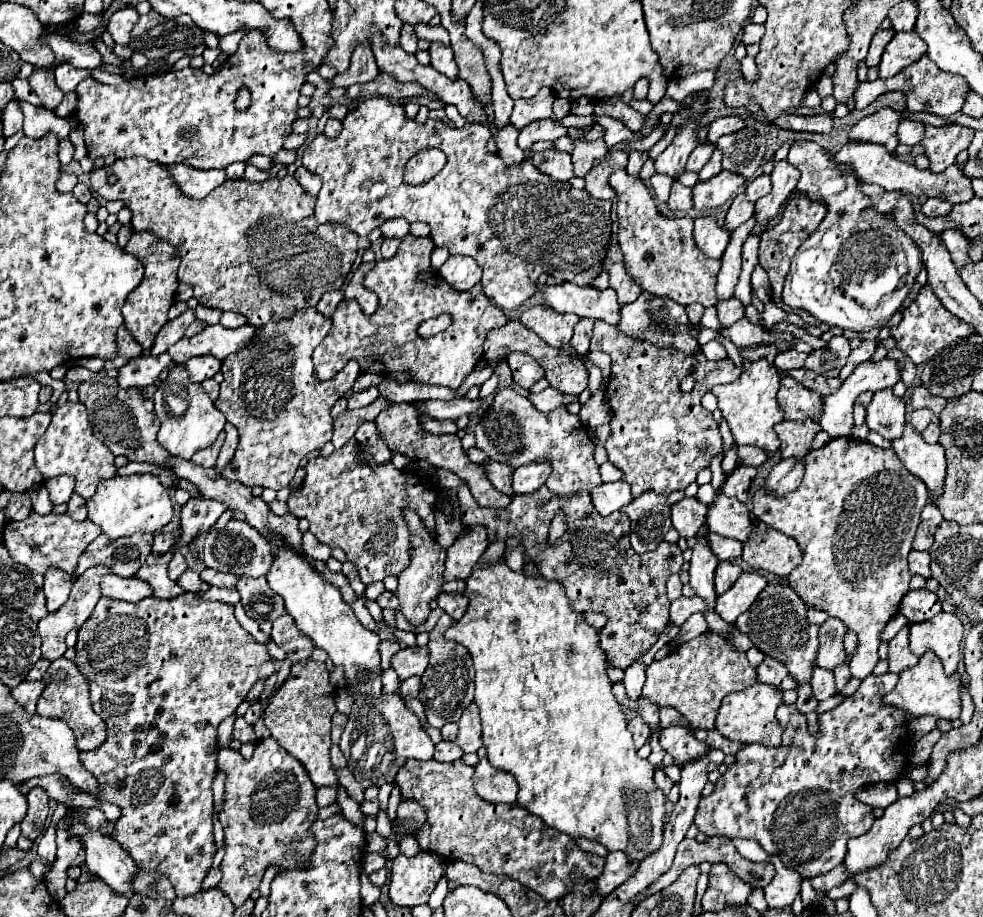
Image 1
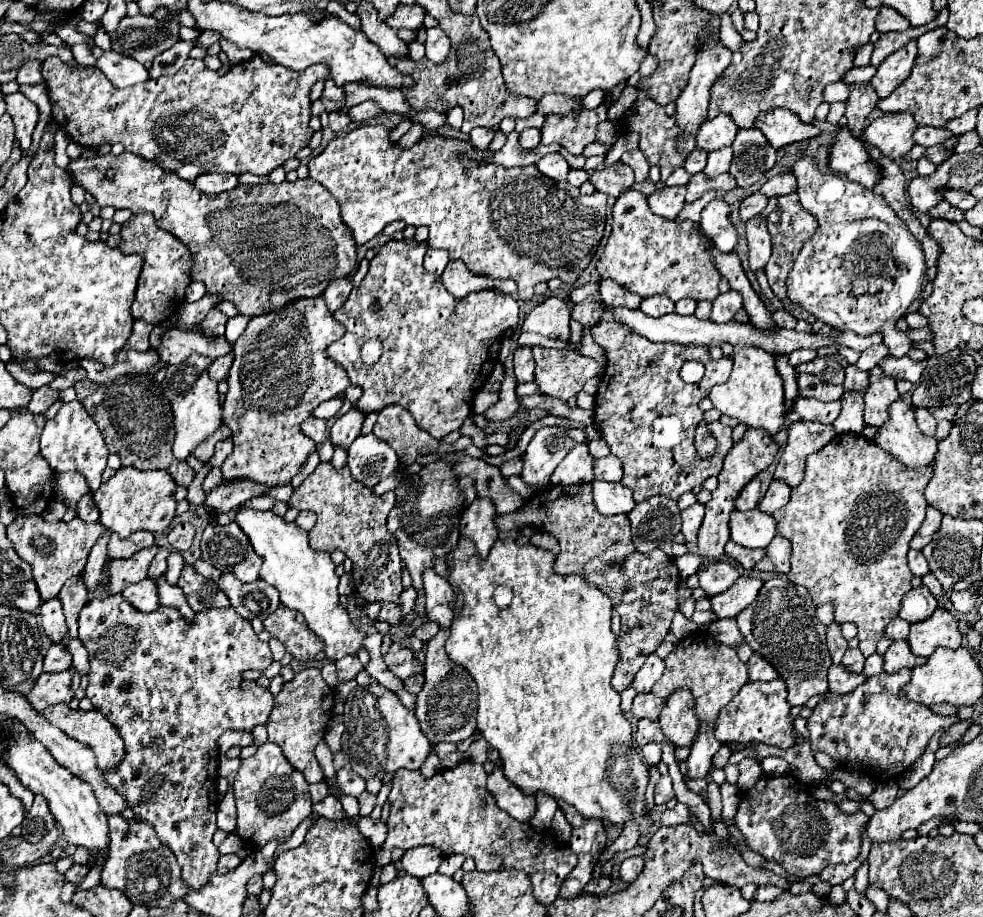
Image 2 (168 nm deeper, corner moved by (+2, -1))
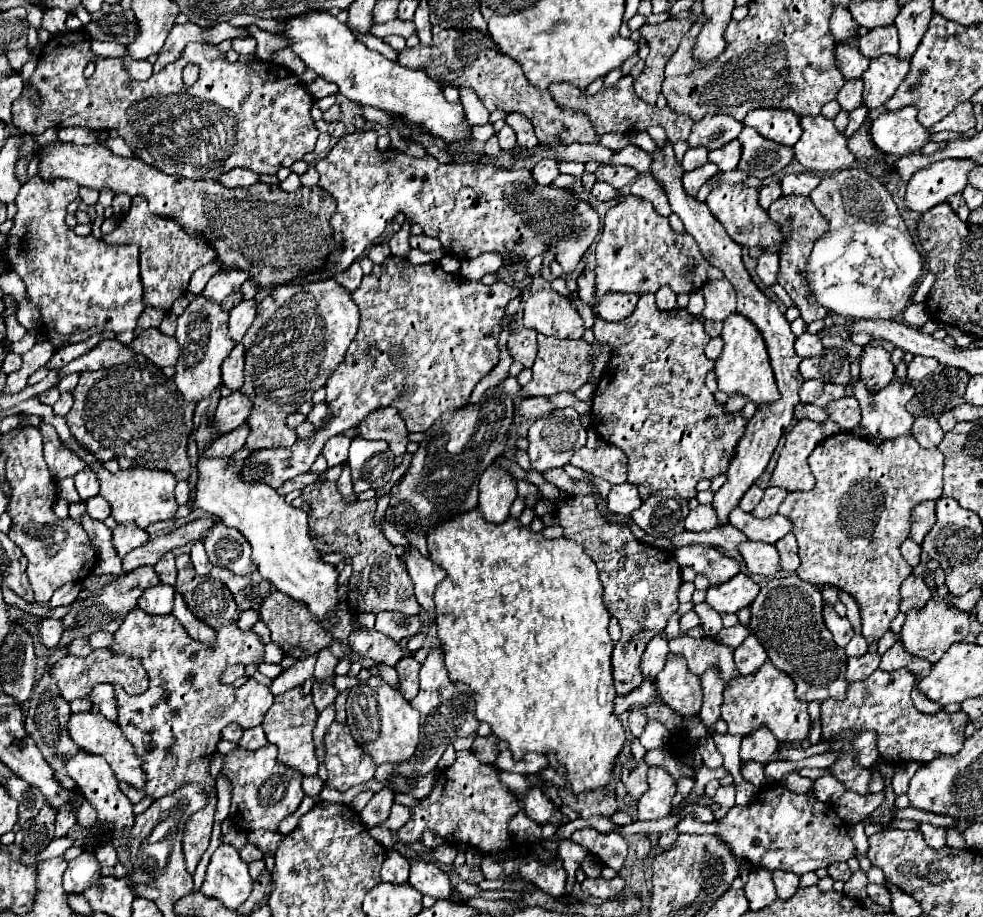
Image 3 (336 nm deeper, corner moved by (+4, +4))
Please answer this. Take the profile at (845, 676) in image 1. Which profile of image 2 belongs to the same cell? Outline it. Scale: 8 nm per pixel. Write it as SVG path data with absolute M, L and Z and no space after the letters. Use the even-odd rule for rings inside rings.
M848 649L842 657L842 665L852 673L862 673L864 669L864 655L860 649Z

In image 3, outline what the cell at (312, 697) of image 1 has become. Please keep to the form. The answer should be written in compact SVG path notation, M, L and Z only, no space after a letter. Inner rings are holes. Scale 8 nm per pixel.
M296 686L274 698L274 704L266 712L264 722L262 722L268 742L278 746L278 760L302 772L304 776L314 776L318 772L318 760L314 756L314 742L312 742L312 730L316 726L318 714L320 712L316 710L312 702L312 694L304 694L302 686Z

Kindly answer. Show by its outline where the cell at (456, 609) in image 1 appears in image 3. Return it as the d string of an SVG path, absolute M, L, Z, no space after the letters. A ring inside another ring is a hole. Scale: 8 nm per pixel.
M408 548L404 554L404 564L408 568L408 574L414 582L414 592L420 602L420 606L434 614L434 588L444 578L444 570L430 562L430 558L422 556L416 548Z

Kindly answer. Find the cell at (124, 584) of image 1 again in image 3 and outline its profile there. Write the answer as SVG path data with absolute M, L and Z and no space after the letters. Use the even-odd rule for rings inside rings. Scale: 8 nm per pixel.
M156 584L142 592L142 598L138 598L138 608L142 608L146 614L170 614L172 600L174 588L166 584Z

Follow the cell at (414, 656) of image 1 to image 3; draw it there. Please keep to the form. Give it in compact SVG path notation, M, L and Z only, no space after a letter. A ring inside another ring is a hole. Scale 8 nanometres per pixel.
M354 630L350 634L350 648L362 658L384 662L388 666L396 666L396 662L404 656L398 642L376 630Z

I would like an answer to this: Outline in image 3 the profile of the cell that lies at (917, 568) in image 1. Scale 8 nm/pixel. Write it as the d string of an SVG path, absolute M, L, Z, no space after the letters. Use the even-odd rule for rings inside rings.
M906 540L906 542L900 546L900 550L902 550L902 556L906 558L906 562L908 562L912 568L920 562L920 552L922 552L920 544L916 544L916 542L912 542L912 540Z

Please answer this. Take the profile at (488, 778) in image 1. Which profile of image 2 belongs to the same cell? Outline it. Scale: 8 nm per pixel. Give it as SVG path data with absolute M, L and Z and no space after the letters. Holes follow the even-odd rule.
M500 767L488 775L488 791L494 795L498 807L512 815L516 821L530 821L534 817L536 797L522 793L520 787L502 775Z

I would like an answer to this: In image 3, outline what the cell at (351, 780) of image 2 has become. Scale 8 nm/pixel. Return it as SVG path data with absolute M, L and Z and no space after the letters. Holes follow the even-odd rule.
M332 722L324 736L324 742L326 742L324 764L328 768L326 786L344 792L352 786L372 780L376 766L366 754L362 754L362 748L354 742L346 724Z

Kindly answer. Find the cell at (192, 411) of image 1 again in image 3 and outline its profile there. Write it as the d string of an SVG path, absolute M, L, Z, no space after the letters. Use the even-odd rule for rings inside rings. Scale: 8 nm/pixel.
M196 296L184 314L178 316L176 338L180 344L180 356L174 366L174 382L186 398L186 402L198 402L210 398L210 394L220 384L220 364L234 348L234 342L228 336L228 312L220 308L220 304L206 302L206 298Z

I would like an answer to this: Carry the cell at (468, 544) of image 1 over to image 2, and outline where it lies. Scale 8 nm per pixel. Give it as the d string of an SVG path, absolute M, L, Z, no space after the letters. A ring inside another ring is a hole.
M478 497L472 501L472 505L466 509L462 523L460 523L460 533L478 545L478 555L484 559L492 547L492 543L498 539L496 531L496 505L488 497Z

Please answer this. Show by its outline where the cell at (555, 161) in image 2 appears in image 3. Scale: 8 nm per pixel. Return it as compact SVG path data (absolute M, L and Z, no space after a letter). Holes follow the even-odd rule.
M542 158L540 162L536 162L536 166L532 168L532 174L534 174L534 178L536 178L536 182L538 184L552 184L556 178L558 178L558 174L560 174L560 170L558 170L558 162L556 160L552 160L552 158Z

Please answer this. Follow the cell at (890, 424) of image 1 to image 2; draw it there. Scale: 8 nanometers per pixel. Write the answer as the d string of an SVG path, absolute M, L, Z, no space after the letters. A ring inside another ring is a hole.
M880 367L870 369L870 383L868 383L868 389L864 395L866 423L876 425L876 427L886 423L888 421L888 407L898 397L900 397L900 393L896 391L896 379L884 375Z

